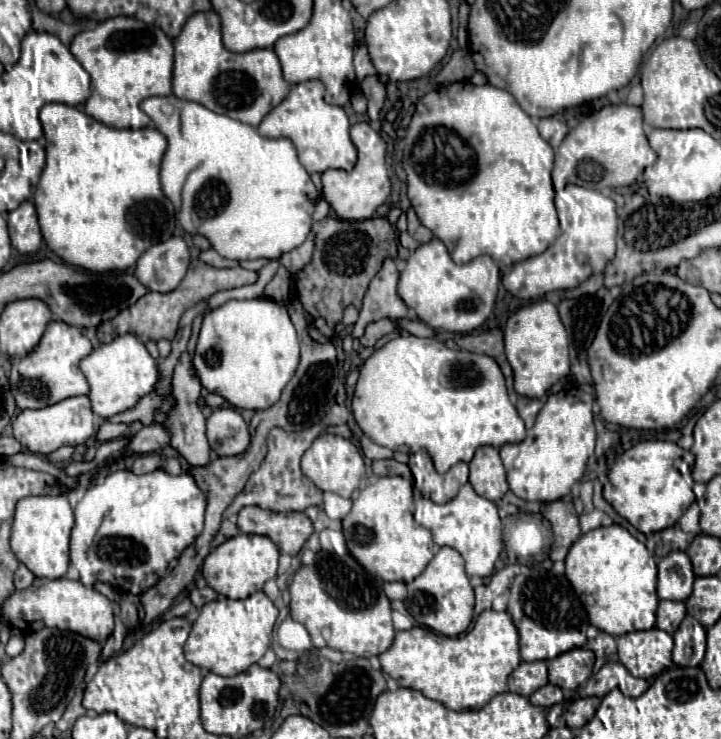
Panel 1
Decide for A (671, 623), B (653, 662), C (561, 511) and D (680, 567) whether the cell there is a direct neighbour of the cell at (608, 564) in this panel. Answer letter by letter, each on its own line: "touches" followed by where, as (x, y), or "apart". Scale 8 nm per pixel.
A: touches (655, 612)
B: touches (636, 630)
C: touches (570, 547)
D: touches (656, 580)

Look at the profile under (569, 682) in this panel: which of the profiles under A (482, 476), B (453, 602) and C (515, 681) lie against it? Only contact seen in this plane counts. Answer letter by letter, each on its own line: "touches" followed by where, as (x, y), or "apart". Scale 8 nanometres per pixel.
A: apart
B: apart
C: touches (547, 672)

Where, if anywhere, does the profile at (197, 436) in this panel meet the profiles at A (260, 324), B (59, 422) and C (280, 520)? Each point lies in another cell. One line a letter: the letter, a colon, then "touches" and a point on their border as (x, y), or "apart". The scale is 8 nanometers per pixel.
A: touches (196, 373)
B: apart
C: apart

